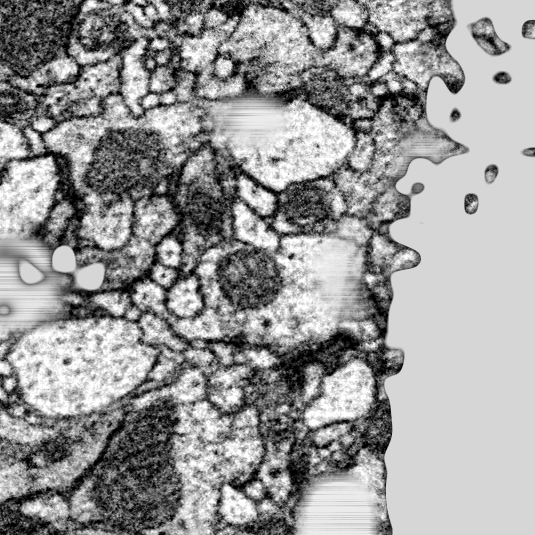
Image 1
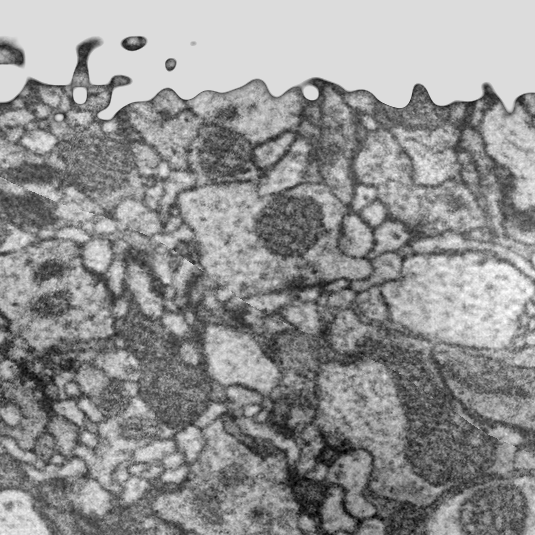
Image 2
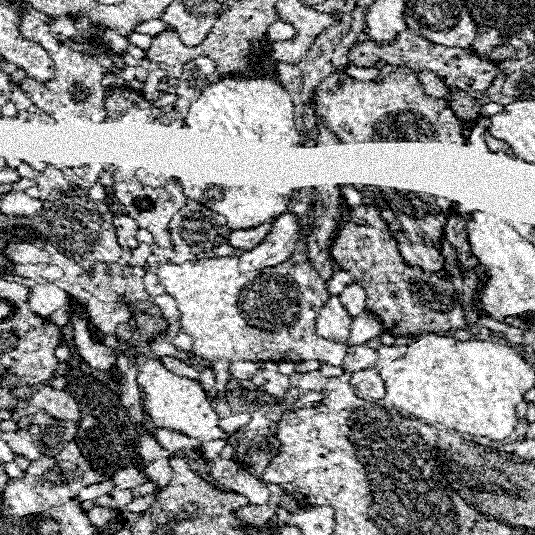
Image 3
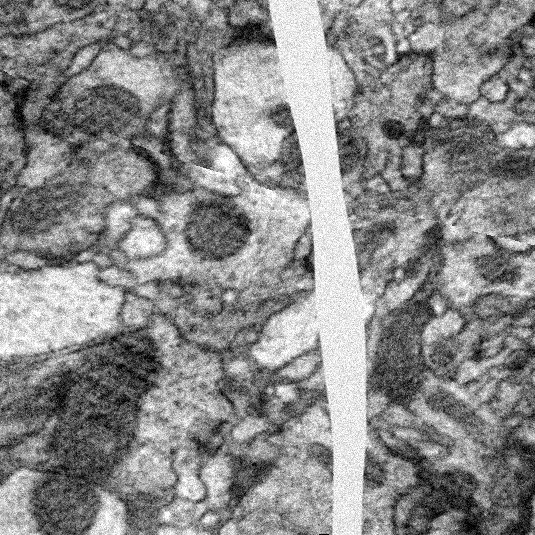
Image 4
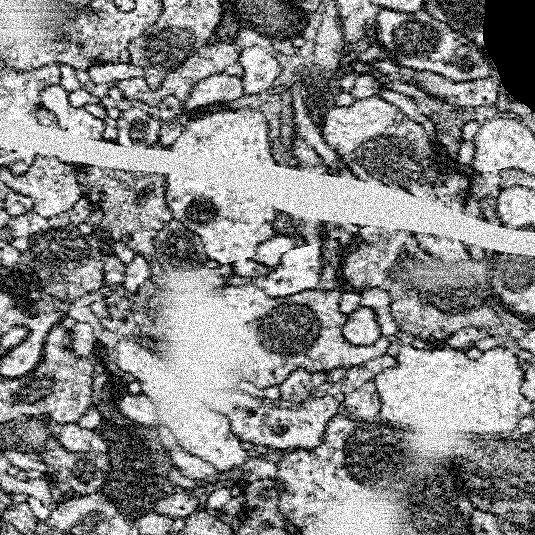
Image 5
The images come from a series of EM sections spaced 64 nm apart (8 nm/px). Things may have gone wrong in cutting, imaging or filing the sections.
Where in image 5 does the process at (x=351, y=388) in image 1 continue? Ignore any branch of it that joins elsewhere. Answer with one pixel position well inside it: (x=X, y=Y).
(x=206, y=433)

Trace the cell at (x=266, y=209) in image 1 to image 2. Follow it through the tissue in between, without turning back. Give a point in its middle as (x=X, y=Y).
(x=269, y=154)

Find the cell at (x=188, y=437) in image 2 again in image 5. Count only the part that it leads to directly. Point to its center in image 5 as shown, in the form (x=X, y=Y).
(x=179, y=506)

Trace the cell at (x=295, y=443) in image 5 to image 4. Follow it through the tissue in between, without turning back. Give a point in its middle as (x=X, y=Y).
(x=220, y=331)

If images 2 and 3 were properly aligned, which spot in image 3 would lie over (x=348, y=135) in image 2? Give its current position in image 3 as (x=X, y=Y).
(x=332, y=214)

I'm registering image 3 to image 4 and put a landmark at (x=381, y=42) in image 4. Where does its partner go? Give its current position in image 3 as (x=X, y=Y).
(x=159, y=81)

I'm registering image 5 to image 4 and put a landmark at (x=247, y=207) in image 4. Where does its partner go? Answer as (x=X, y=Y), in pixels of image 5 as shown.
(x=258, y=307)

